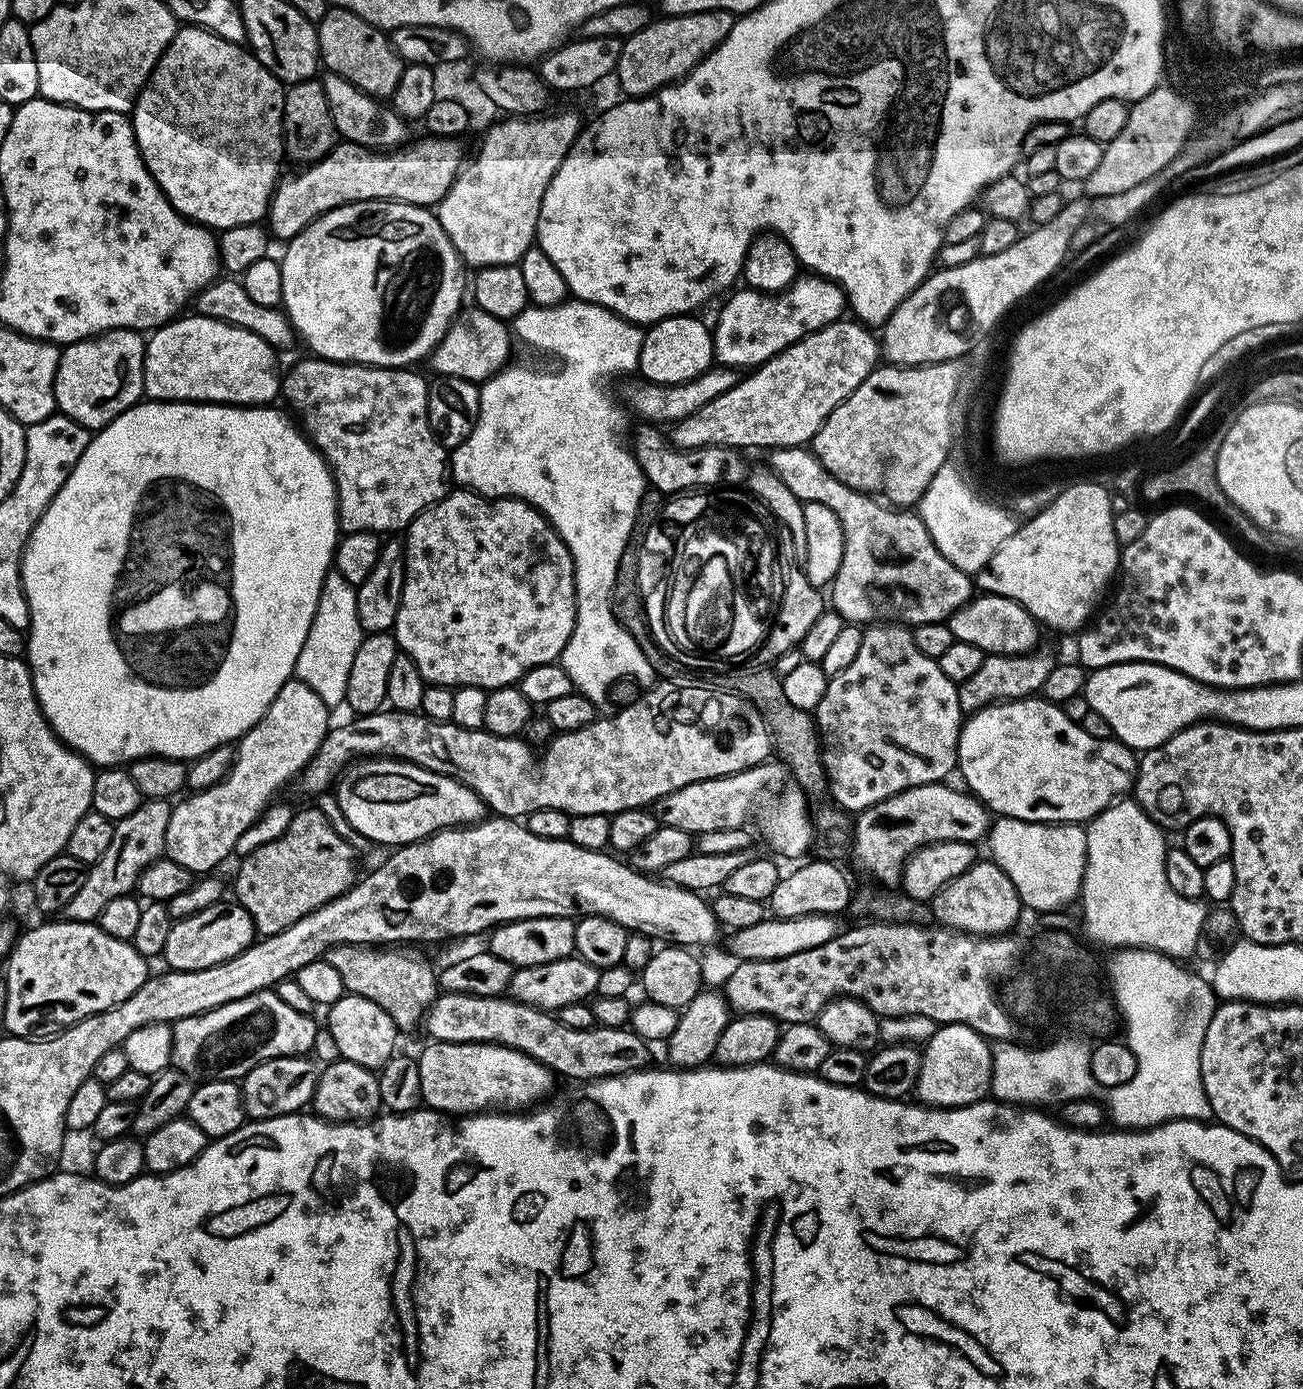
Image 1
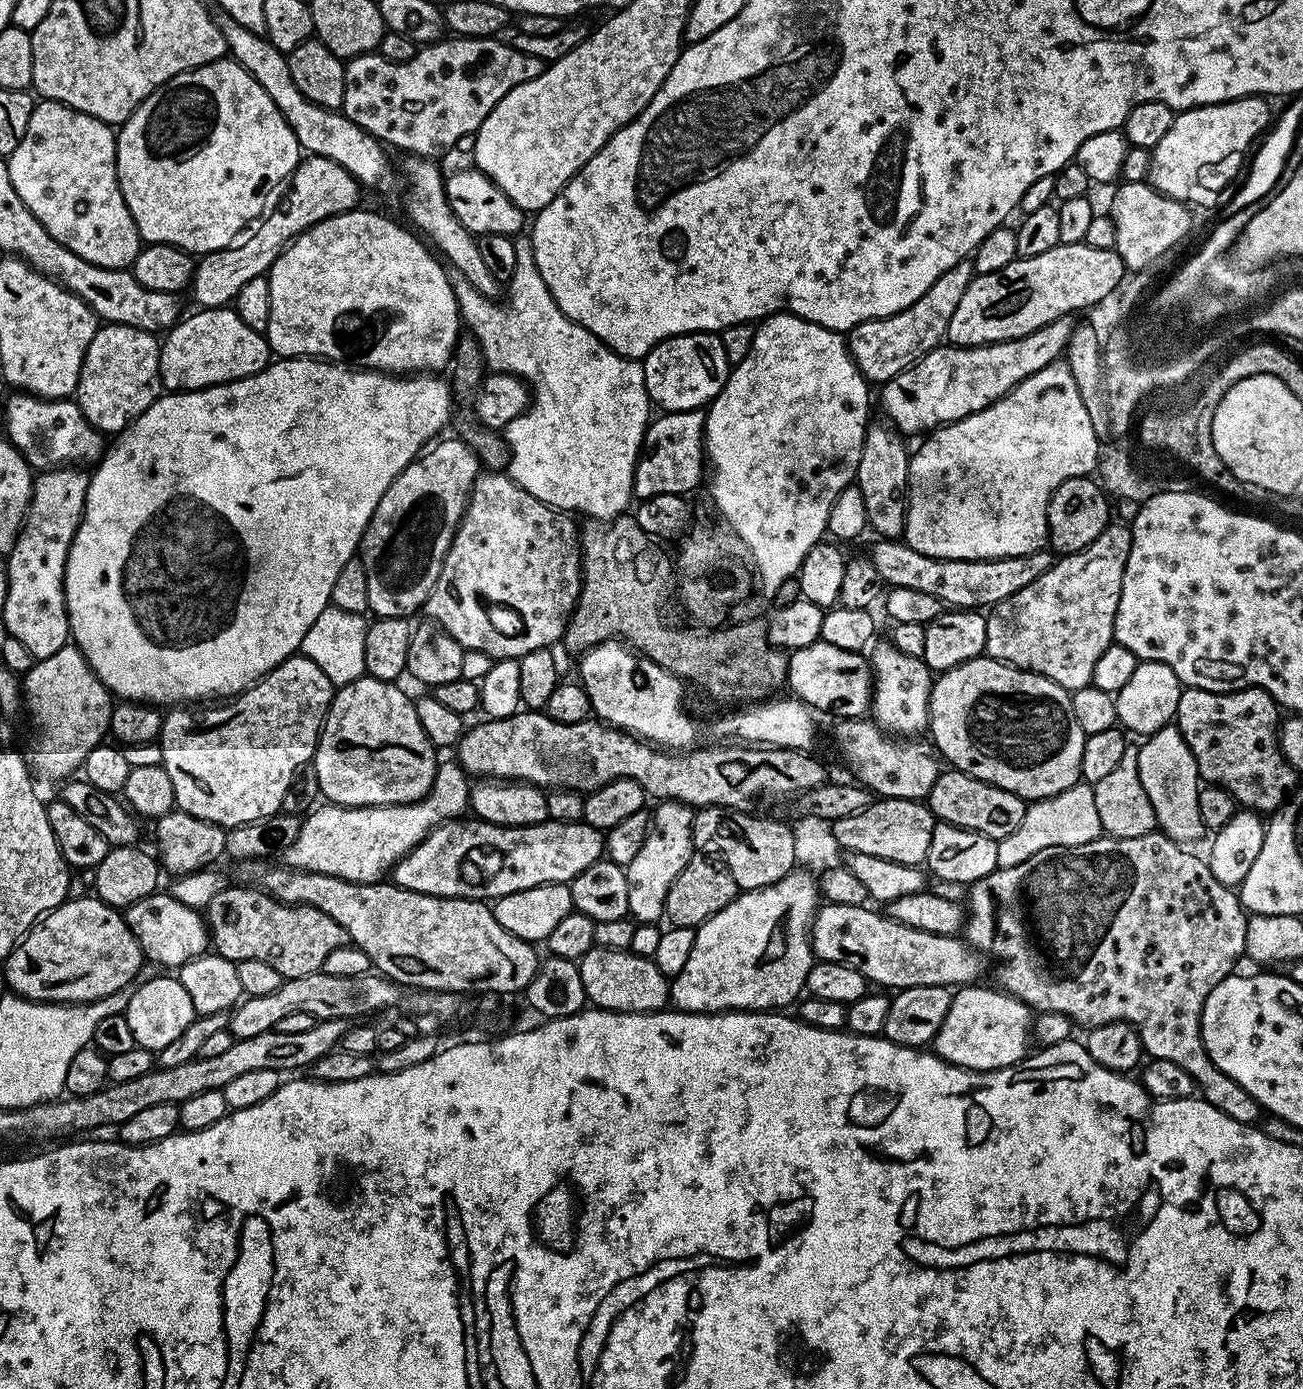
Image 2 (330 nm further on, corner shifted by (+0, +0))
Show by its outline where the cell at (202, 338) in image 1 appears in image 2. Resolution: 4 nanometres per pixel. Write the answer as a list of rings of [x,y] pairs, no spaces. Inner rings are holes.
[[[231,307],[196,310],[193,316],[187,316],[168,329],[160,346],[160,383],[169,393],[196,392],[200,388],[213,388],[216,384],[229,384],[231,380],[253,376],[268,367],[270,349],[267,335],[250,330],[250,326],[246,326]]]

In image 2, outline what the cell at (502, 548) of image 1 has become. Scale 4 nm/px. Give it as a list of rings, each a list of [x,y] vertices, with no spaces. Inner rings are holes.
[[[503,471],[489,472],[477,476],[471,494],[468,495],[468,507],[464,509],[464,516],[460,519],[460,528],[452,540],[450,550],[442,562],[442,574],[438,582],[434,582],[434,590],[430,590],[428,600],[422,609],[423,615],[431,623],[440,624],[454,642],[458,642],[465,650],[482,650],[482,654],[490,654],[493,661],[515,660],[530,650],[539,648],[552,648],[563,637],[564,629],[568,626],[568,620],[572,617],[572,611],[576,609],[576,599],[580,596],[580,581],[582,579],[582,532],[571,515],[561,512],[558,508],[550,507],[546,502],[534,498],[522,486],[512,481],[511,476]]]

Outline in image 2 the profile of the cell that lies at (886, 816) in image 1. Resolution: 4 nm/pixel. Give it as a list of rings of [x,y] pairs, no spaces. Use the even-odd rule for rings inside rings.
[[[955,770],[941,771],[934,786],[930,786],[926,803],[939,823],[974,830],[978,834],[986,834],[995,841],[1013,834],[1021,825],[1026,809],[1026,802],[1018,794],[1010,794],[1010,790],[1002,790],[970,774]]]

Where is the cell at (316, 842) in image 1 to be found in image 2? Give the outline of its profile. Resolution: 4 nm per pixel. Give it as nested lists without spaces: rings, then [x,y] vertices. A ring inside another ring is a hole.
[[[225,886],[206,906],[206,923],[215,955],[227,960],[258,958],[274,966],[283,979],[321,971],[332,951],[349,947],[346,930],[309,904],[284,904],[270,893],[253,888]]]

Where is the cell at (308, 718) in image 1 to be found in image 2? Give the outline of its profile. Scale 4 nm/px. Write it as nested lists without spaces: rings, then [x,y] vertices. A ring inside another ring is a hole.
[[[297,654],[283,660],[273,672],[267,672],[252,687],[227,702],[215,706],[173,707],[169,711],[172,713],[164,716],[158,743],[162,767],[170,774],[170,782],[174,782],[176,808],[194,814],[194,818],[214,822],[225,830],[277,815],[282,797],[290,786],[290,778],[294,778],[294,770],[315,757],[316,743],[320,741],[320,730],[333,695],[330,678],[326,678],[310,658]]]

